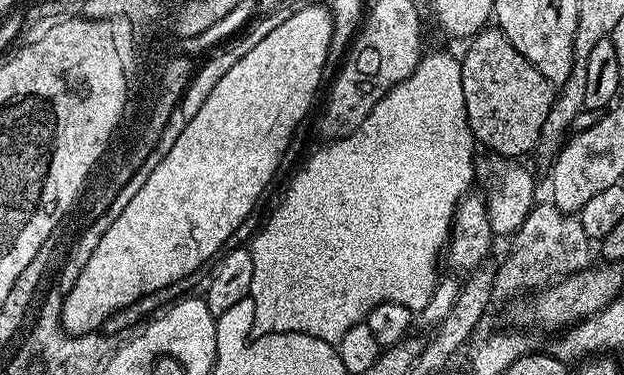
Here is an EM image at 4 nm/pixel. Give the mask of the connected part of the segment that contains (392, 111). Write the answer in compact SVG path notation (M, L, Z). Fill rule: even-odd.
M427 52L423 56L422 60L418 62L417 67L412 71L412 75L408 75L408 79L399 81L397 85L394 85L387 91L380 103L376 103L376 107L372 107L372 111L364 119L364 123L356 130L349 133L347 137L339 137L331 140L330 145L326 145L323 149L318 149L306 162L302 165L302 170L295 175L290 181L290 186L285 186L282 202L280 207L276 207L276 211L269 214L265 219L266 226L259 231L254 237L254 242L248 245L250 254L252 255L252 287L250 288L250 298L254 300L254 328L253 332L258 335L265 335L267 333L307 333L313 337L319 337L321 341L328 341L331 343L337 343L344 335L348 335L348 331L352 327L363 324L366 317L373 311L380 303L400 303L404 307L413 309L415 311L421 311L426 309L430 305L430 300L434 297L434 288L438 285L438 261L440 265L440 258L443 256L444 250L450 239L450 230L454 224L454 210L462 201L462 198L467 193L471 192L473 181L476 181L476 161L474 165L474 149L476 150L476 142L474 139L474 132L470 129L468 123L468 115L466 114L466 104L464 103L464 83L462 82L462 62L457 56L453 57L450 53L430 53Z

